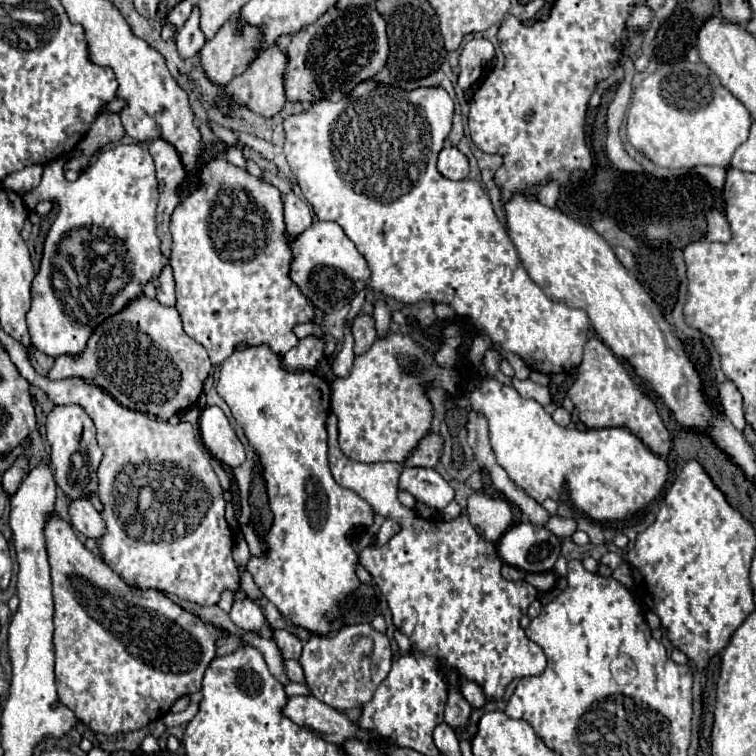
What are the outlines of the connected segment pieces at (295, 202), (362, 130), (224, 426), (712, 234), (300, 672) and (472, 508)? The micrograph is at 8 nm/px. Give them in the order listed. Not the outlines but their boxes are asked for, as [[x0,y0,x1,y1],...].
[[284,191,312,239],[284,79,590,375],[198,395,244,467],[706,209,730,243],[284,659,306,683],[468,495,512,543]]

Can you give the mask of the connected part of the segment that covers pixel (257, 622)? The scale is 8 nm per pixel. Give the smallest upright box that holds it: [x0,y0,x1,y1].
[230,599,266,631]

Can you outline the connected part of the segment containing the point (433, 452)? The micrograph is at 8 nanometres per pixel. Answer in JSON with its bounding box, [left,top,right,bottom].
[404,433,442,467]

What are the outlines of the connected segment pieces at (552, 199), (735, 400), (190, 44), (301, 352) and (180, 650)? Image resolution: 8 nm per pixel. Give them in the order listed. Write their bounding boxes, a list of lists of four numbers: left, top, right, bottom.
[[538,181,560,207],[720,381,746,429],[176,5,206,59],[284,337,324,369],[44,513,222,735]]

